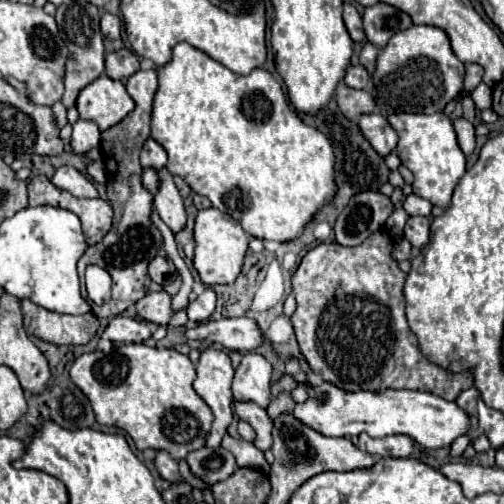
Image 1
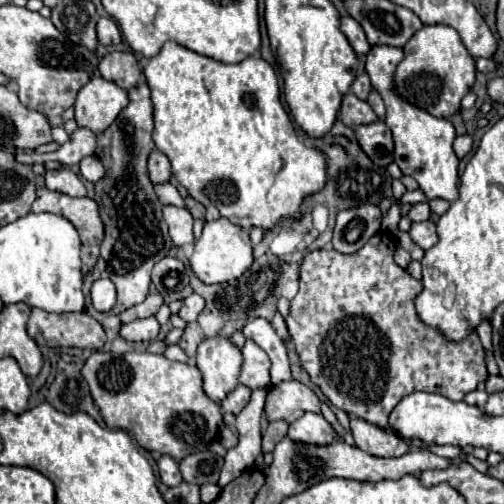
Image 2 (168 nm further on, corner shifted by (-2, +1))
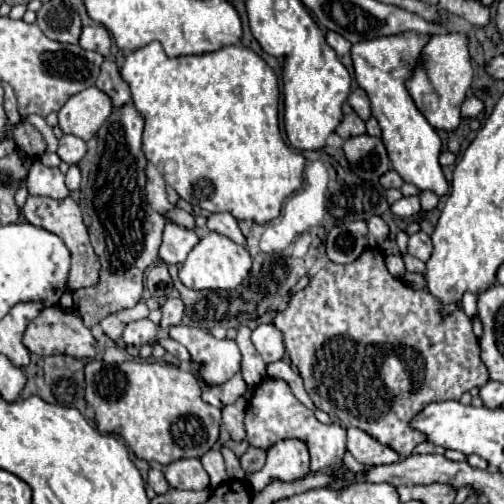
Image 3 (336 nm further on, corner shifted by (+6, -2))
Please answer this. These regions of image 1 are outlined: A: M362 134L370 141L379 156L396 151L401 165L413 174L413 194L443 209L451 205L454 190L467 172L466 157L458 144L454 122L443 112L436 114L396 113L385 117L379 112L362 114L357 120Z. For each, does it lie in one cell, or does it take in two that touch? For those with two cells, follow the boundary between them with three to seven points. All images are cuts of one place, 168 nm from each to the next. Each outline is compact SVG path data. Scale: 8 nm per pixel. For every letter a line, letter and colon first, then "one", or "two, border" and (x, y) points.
A: two, border (387, 117), (386, 119), (398, 136), (395, 150)

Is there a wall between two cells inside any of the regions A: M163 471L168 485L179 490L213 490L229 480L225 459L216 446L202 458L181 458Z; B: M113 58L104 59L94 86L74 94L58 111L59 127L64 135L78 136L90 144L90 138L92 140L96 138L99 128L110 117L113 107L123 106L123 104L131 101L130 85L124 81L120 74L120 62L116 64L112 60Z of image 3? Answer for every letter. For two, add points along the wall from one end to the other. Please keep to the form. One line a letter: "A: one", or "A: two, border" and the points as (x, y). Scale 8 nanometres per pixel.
A: two, border (200, 459), (209, 478), (209, 488)
B: two, border (94, 85), (108, 96), (113, 106)

